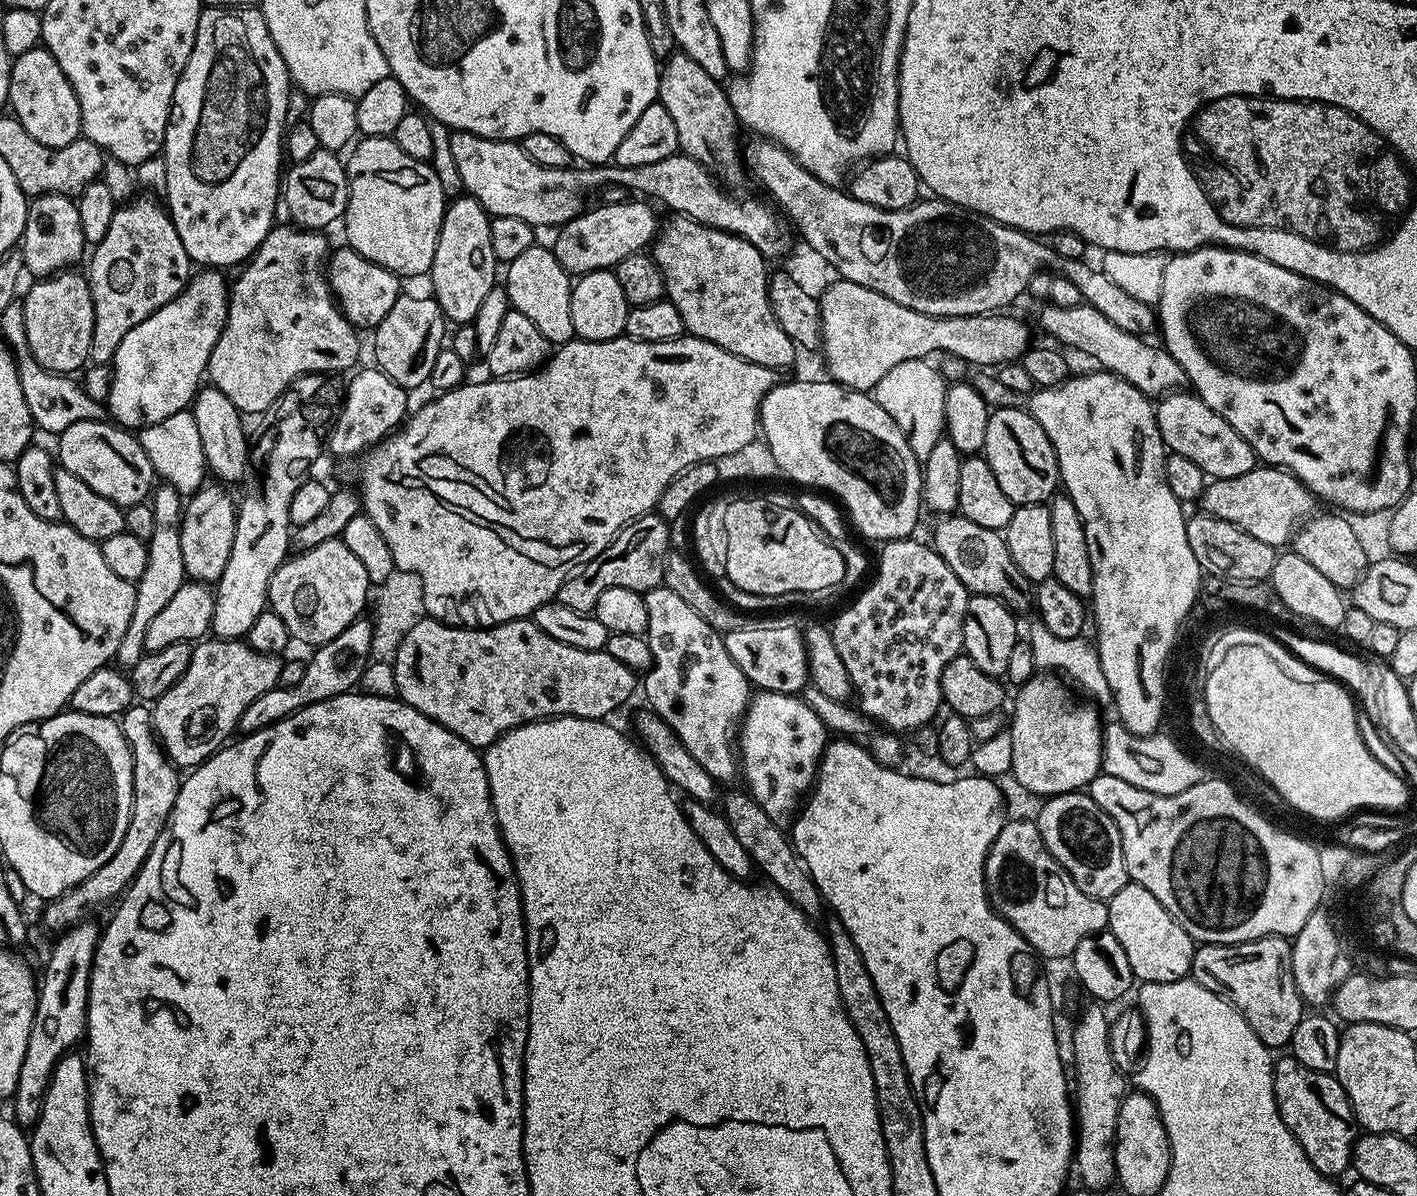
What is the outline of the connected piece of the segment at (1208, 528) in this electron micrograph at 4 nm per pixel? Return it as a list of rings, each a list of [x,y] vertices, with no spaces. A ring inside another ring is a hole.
[[[1199,515],[1187,517],[1186,542],[1190,542],[1190,550],[1194,550],[1194,558],[1198,558],[1205,573],[1215,574],[1225,580],[1249,582],[1264,582],[1271,577],[1278,555],[1277,549],[1271,548],[1266,542],[1258,542],[1258,538],[1250,538],[1246,530],[1238,530],[1238,526],[1222,522],[1222,518]]]

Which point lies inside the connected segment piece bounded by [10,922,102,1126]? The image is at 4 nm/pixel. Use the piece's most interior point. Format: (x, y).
(61, 1019)

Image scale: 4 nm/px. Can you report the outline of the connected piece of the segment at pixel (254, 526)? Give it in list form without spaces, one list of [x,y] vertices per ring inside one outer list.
[[[313,374],[300,376],[293,380],[291,386],[279,396],[259,417],[260,429],[250,444],[250,468],[260,477],[252,484],[252,489],[238,500],[236,510],[236,529],[234,542],[230,546],[230,558],[226,562],[226,570],[222,570],[219,580],[214,584],[214,614],[212,615],[211,635],[218,640],[244,640],[250,626],[254,626],[258,614],[268,608],[268,587],[270,578],[289,559],[292,542],[293,522],[290,518],[290,498],[294,498],[301,478],[309,475],[308,467],[312,460],[320,456],[316,447],[321,447],[327,437],[333,420],[340,413],[340,405],[344,403],[345,381],[336,374]]]

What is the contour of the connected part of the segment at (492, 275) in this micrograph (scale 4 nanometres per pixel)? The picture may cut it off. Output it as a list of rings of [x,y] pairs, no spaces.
[[[461,194],[445,207],[438,246],[434,250],[430,292],[443,310],[445,321],[452,323],[453,320],[453,325],[472,323],[482,301],[486,299],[486,294],[497,287],[498,261],[494,254],[494,245],[490,242],[491,225],[488,212],[470,195]]]

